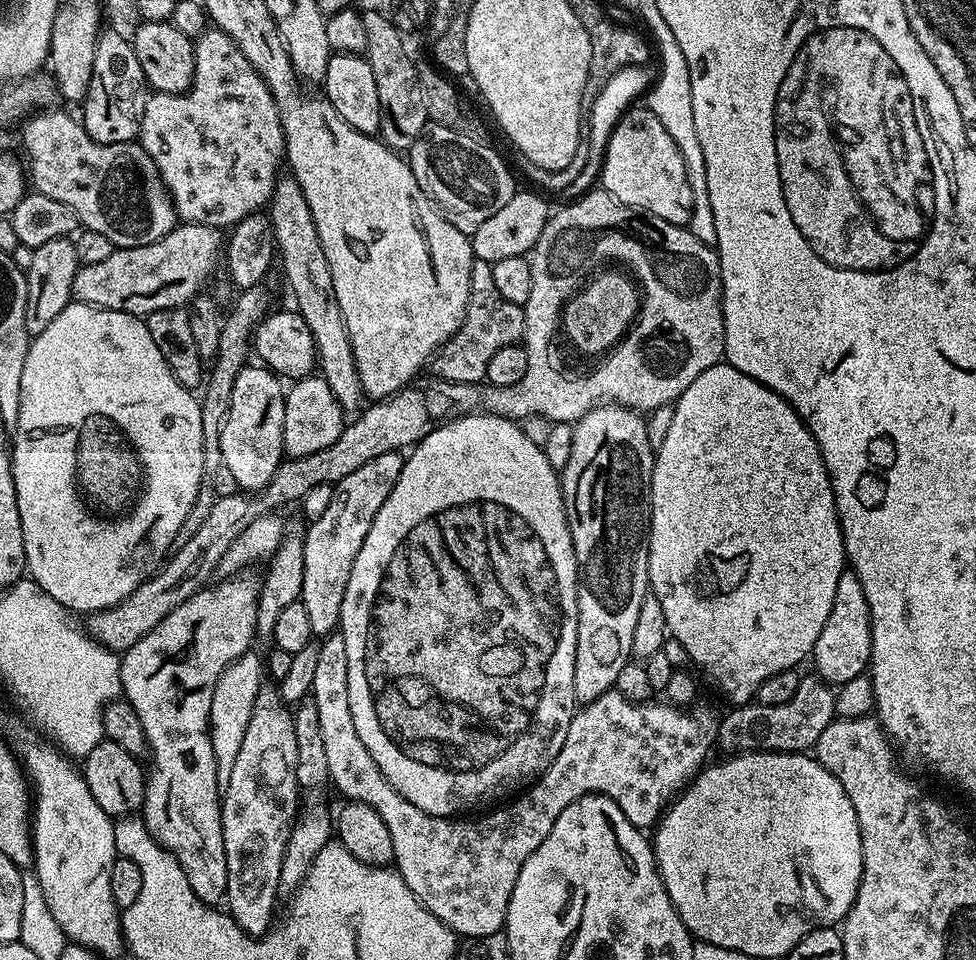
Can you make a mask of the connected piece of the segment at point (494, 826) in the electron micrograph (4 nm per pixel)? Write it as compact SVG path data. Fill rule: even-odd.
M325 636L319 643L310 699L318 706L318 722L322 726L322 738L326 745L326 766L331 787L336 787L344 795L345 801L366 802L374 806L378 814L382 814L382 822L386 822L386 830L390 830L390 838L394 842L396 871L422 902L422 906L460 938L485 936L503 929L510 906L510 894L514 894L514 882L518 882L518 870L522 870L526 858L530 858L530 854L542 846L542 838L550 834L554 822L558 822L558 814L562 814L570 802L583 796L605 796L618 802L618 810L626 814L635 828L655 829L664 809L691 784L697 772L705 767L709 759L707 756L717 747L722 716L710 705L697 702L687 708L677 708L667 702L636 703L613 690L577 707L570 722L570 730L566 730L566 742L562 742L562 750L558 750L558 758L554 758L548 769L519 795L509 799L503 806L493 807L489 816L472 820L476 818L426 814L426 810L418 810L414 802L406 802L406 798L402 798L402 794L398 794L398 790L386 782L382 770L378 770L374 758L370 758L370 750L362 746L358 730L354 730L354 714L350 714L348 697L346 642L343 636Z

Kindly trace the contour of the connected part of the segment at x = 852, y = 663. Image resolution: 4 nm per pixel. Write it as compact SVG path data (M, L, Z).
M846 570L838 578L834 606L830 606L826 626L822 626L822 634L818 634L818 642L814 642L810 664L816 667L813 669L820 679L825 680L827 684L839 686L850 682L850 678L865 675L869 671L871 659L870 606L866 606L866 592L862 590L862 582L858 582L855 572Z

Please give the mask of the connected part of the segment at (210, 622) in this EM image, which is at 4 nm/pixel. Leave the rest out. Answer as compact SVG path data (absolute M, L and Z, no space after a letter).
M237 574L231 578L221 579L219 581L221 584L212 582L201 588L199 592L195 592L193 596L186 598L186 602L182 602L182 606L178 606L178 610L170 610L170 614L166 614L166 618L162 618L162 622L158 622L158 626L154 626L154 630L150 630L150 634L146 634L146 638L134 642L134 646L130 646L130 650L120 656L122 696L130 706L134 706L134 714L138 714L138 719L142 722L142 730L146 730L148 752L150 757L152 756L152 765L150 763L147 765L144 782L144 807L142 809L144 825L148 833L167 852L174 854L178 866L182 866L182 870L186 874L186 882L190 882L190 890L194 890L194 894L201 902L213 906L220 906L225 903L228 894L228 879L226 878L226 850L222 842L222 818L220 817L222 794L217 782L216 759L214 758L212 733L210 731L210 710L214 702L214 690L218 686L218 678L222 678L224 671L231 664L237 663L240 657L253 647L252 640L257 639L256 619L258 618L258 610L256 607L260 602L260 585L257 577L255 579L248 575L252 574Z

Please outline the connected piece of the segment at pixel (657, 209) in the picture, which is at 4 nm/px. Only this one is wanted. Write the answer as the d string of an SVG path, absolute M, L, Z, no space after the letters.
M632 106L625 112L609 138L602 165L603 191L609 192L615 200L626 206L639 208L641 212L649 212L652 216L662 218L671 224L687 225L692 213L692 191L690 178L686 174L686 162L682 162L682 154L678 146L674 146L674 138L666 134L662 122L654 118L654 114L647 106L638 107Z

